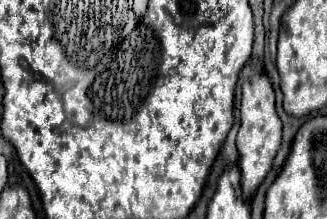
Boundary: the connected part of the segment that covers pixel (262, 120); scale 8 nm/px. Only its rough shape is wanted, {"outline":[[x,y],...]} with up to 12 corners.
{"outline":[[267,74],[243,82],[237,134],[243,196],[281,146]]}

